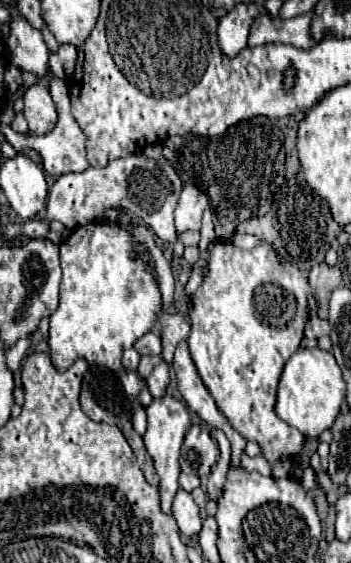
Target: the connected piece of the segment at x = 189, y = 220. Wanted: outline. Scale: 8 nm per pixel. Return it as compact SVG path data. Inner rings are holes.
M184 184L176 206L176 232L200 230L200 218L208 206L208 196L194 184Z

